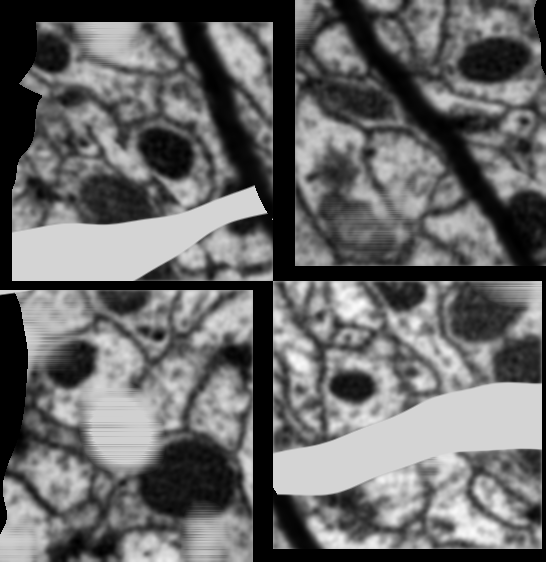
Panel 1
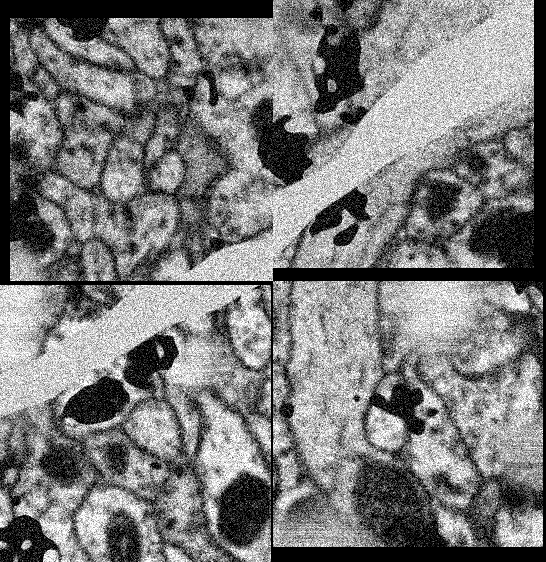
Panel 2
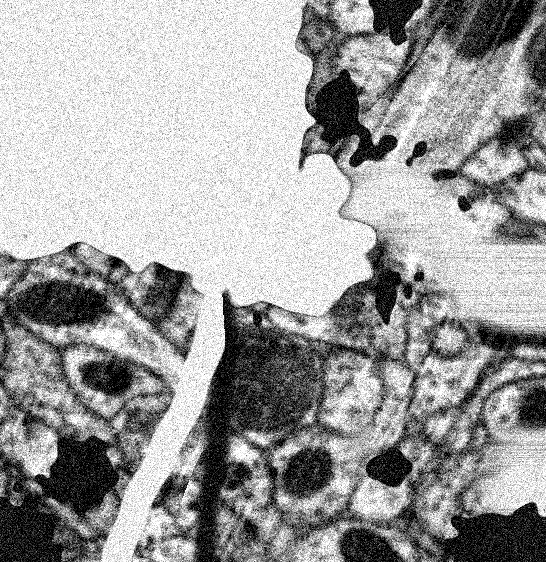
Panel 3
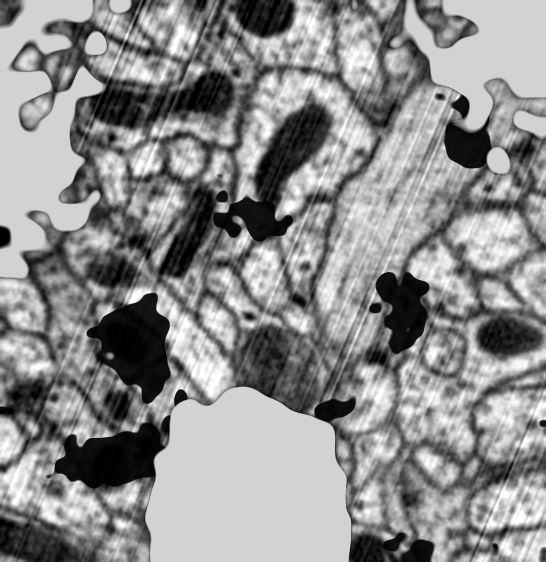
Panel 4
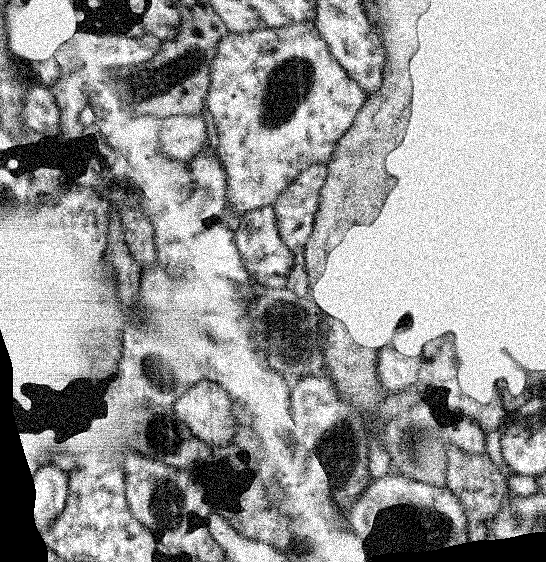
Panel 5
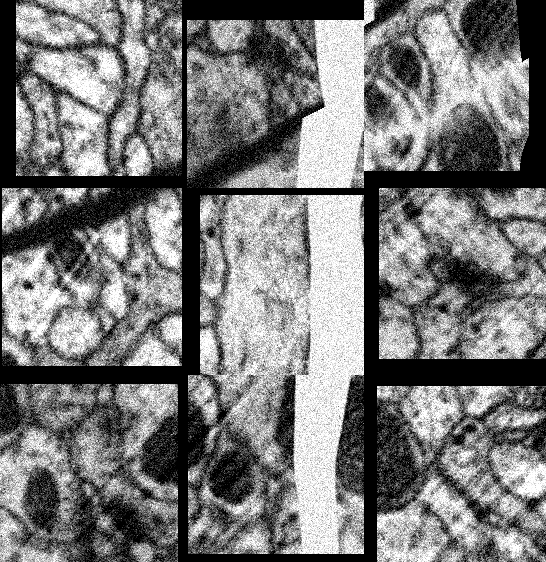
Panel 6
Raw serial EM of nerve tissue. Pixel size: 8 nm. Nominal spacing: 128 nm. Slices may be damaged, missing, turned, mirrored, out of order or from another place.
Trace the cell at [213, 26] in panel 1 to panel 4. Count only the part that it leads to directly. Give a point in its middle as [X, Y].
[280, 22]

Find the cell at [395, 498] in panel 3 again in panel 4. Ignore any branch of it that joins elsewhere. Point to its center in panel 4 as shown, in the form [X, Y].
[366, 508]

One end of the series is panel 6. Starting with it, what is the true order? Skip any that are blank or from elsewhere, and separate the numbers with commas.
6, 2, 5, 4, 3, 1

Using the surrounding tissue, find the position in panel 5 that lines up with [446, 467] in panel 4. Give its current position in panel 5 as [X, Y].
[470, 411]

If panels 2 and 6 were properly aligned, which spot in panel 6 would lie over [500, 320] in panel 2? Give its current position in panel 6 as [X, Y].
[514, 258]

